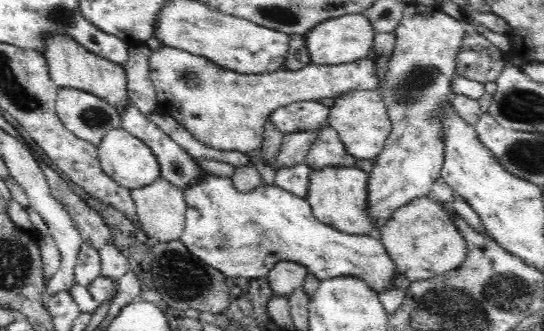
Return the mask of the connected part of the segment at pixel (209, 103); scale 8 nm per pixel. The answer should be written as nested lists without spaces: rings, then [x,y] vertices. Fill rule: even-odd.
[[[161,45],[150,54],[149,66],[150,77],[158,96],[160,112],[172,116],[189,134],[192,134],[193,138],[209,148],[241,151],[251,155],[251,163],[259,169],[262,182],[269,184],[274,183],[275,168],[262,164],[259,150],[264,135],[265,122],[275,109],[303,100],[317,101],[323,98],[335,98],[336,94],[348,90],[367,90],[379,87],[372,57],[337,66],[313,66],[309,64],[297,72],[279,68],[268,73],[241,74],[221,67],[207,57]]]

